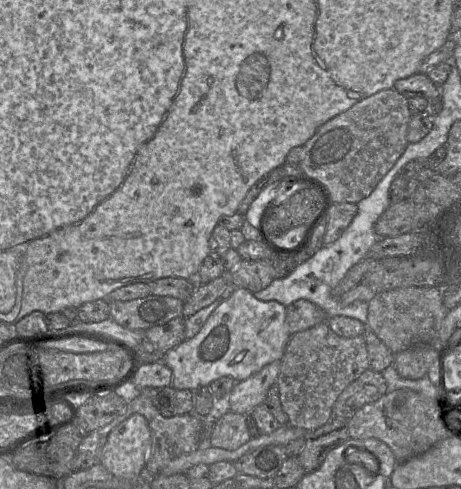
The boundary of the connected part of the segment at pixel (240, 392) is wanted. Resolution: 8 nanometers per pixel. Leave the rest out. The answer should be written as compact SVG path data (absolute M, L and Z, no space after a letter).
M281 360L273 361L248 379L236 382L230 391L230 411L250 415L257 406L263 404L269 389L276 384L280 368Z

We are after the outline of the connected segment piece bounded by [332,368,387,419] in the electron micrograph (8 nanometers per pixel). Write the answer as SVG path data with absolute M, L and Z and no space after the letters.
M369 368L339 395L333 405L332 416L350 419L364 405L377 401L386 393L383 374Z

